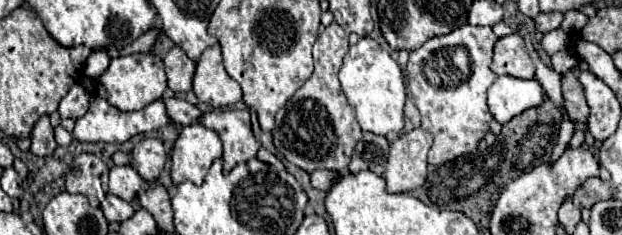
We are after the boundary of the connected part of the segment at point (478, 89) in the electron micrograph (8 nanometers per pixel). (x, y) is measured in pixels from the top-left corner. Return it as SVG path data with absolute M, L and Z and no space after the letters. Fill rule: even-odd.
M474 27L474 39L482 39L482 49L468 51L468 71L462 71L452 61L454 49L434 49L428 41L420 49L410 51L408 59L408 89L422 115L422 129L434 135L434 143L428 151L430 165L444 165L460 155L478 149L478 143L488 133L492 115L486 105L486 91L496 81L490 69L492 47L498 41L492 27ZM482 51L482 53L480 53Z

